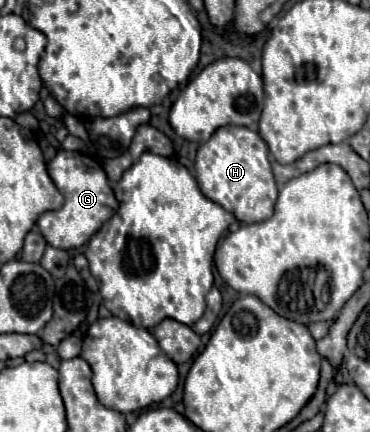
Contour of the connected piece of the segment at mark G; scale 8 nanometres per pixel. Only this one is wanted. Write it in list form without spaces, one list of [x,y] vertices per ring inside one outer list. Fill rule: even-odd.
[[[60,149],[54,159],[48,161],[48,173],[64,195],[64,205],[58,211],[46,211],[38,219],[38,229],[44,239],[56,249],[78,249],[82,247],[118,209],[118,201],[112,193],[108,177],[100,163],[78,153]]]

